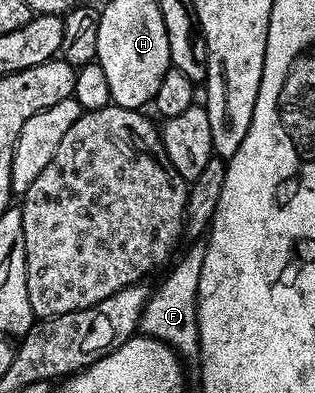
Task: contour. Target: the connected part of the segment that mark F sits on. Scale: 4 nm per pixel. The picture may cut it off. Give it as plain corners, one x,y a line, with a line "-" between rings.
195,243
192,245
195,246
183,258
180,256
170,266
171,274
148,296
147,305
143,308
143,314
139,320
139,329
146,336
163,341
187,363
190,361
195,363
199,359
197,283
201,283
201,263
205,263
205,251
207,250
206,244

